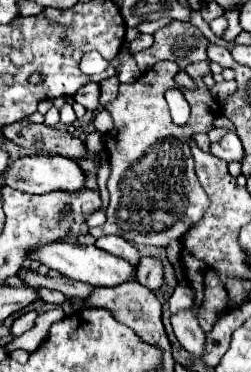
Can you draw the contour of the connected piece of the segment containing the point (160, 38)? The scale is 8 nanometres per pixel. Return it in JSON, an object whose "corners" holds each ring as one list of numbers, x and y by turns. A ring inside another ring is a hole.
{"corners":[[172,21,166,27,154,33,154,45,142,53,136,53,134,59,140,71,148,71,158,61,176,61,184,69,188,63,200,63,208,59,206,55,208,39,192,23],[200,53,200,55,196,55]]}

